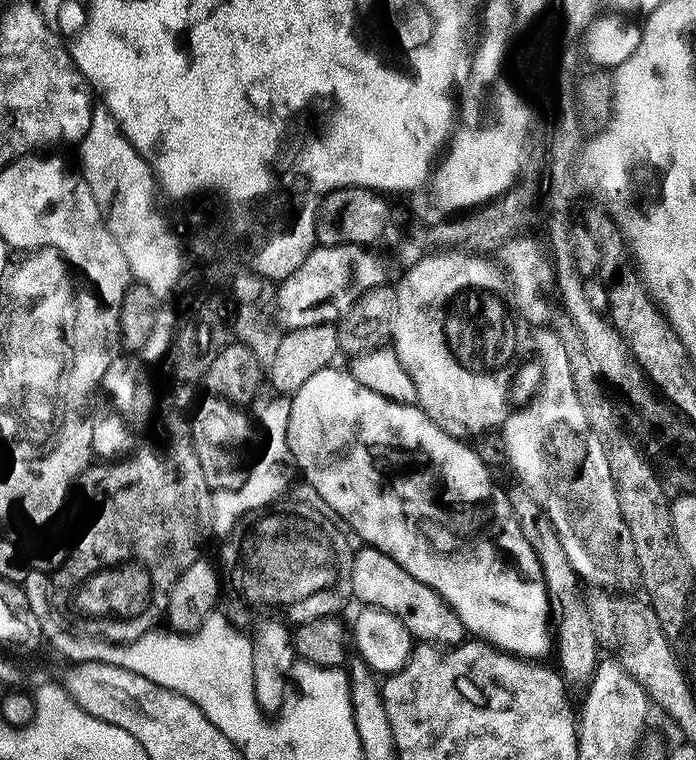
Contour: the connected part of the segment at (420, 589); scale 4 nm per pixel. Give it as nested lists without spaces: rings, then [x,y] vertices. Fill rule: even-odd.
[[[367,546],[361,549],[361,552],[357,551],[352,558],[352,594],[357,601],[361,600],[359,603],[363,607],[386,610],[386,614],[394,614],[394,618],[398,618],[406,626],[406,630],[410,630],[413,641],[420,644],[434,644],[446,649],[457,648],[465,643],[466,629],[462,618],[458,618],[456,611],[437,592],[418,582],[414,574],[406,574],[406,570],[402,570],[402,566],[398,566],[398,562],[390,558],[390,554],[382,554],[382,550]]]

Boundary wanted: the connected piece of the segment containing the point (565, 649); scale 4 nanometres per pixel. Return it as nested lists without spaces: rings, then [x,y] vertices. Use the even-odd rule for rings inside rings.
[[[516,484],[508,493],[508,501],[515,517],[519,520],[522,534],[526,542],[533,546],[538,554],[540,565],[543,568],[544,581],[547,582],[548,597],[551,600],[554,628],[556,631],[556,659],[558,668],[567,683],[571,685],[587,685],[596,673],[598,661],[601,659],[602,648],[597,643],[595,626],[592,622],[592,613],[588,603],[586,604],[582,592],[579,576],[570,566],[566,550],[562,547],[561,539],[557,531],[544,515],[541,507],[523,485]]]

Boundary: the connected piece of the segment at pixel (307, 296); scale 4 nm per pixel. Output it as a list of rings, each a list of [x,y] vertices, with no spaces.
[[[360,244],[321,245],[312,251],[306,262],[279,285],[278,298],[274,300],[278,325],[290,332],[310,326],[337,325],[366,293],[387,285],[390,280],[387,264],[363,248]]]

